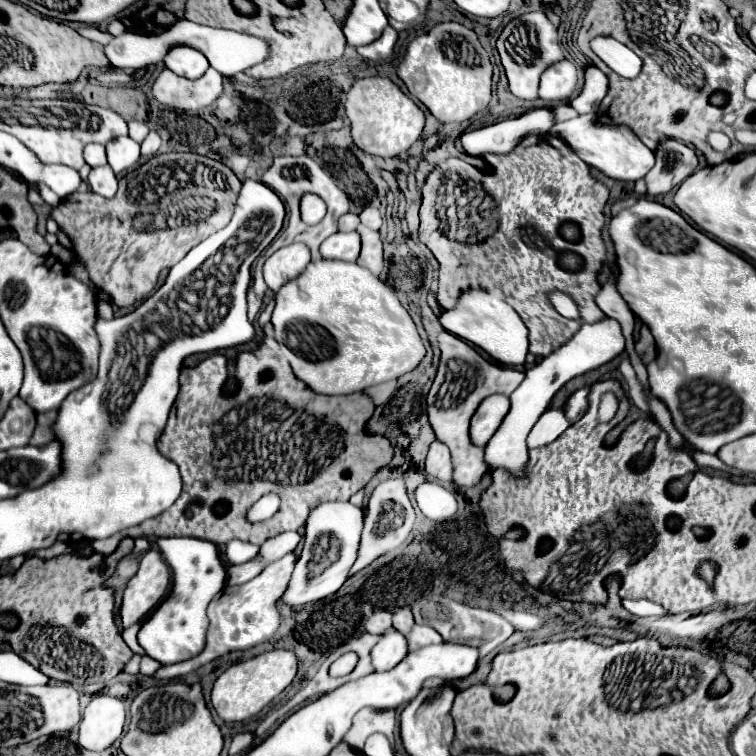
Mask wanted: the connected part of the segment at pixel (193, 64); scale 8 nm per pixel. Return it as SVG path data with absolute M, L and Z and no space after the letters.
M184 45L172 47L172 51L168 51L168 55L164 57L164 65L176 75L182 75L188 79L198 79L210 67L208 59L200 51Z

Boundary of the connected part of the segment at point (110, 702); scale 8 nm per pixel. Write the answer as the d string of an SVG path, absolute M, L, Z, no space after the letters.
M94 695L80 719L80 745L88 751L104 751L122 735L124 719L126 709L120 699Z

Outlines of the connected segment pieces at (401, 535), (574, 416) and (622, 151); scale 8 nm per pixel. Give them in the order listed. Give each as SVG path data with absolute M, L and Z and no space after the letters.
M402 479L382 481L372 491L366 513L364 513L364 529L362 529L362 537L360 537L362 541L360 541L360 551L358 551L356 563L352 565L352 575L362 571L364 567L368 567L370 563L374 563L378 557L400 547L406 541L406 537L410 535L412 525L414 525L414 509L408 501L404 481Z
M590 385L574 391L568 399L568 411L566 411L566 419L570 423L576 423L586 411L588 411L588 395L590 395Z
M588 115L556 123L552 131L558 135L590 165L604 175L618 181L638 181L654 167L654 153L624 125L596 125Z

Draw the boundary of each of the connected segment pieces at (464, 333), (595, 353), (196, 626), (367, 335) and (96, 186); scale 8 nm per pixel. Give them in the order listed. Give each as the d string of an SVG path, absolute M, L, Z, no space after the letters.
M480 285L462 291L456 307L440 315L440 323L450 333L484 349L492 359L496 359L502 365L508 367L524 365L524 359L528 355L528 327L500 291L484 289Z
M604 317L602 321L596 321L592 325L582 325L580 331L568 339L562 347L558 347L554 353L544 357L538 365L526 371L524 381L518 385L518 389L510 395L512 407L508 415L504 417L500 429L492 435L492 439L486 443L484 449L484 461L491 470L504 469L512 477L522 479L526 477L526 465L528 465L528 445L526 437L536 425L536 421L548 411L552 397L558 393L558 389L570 381L572 377L578 377L586 371L592 371L610 359L614 359L625 350L625 338L621 334L621 327L612 317Z
M162 537L156 541L162 551L166 563L174 573L174 587L166 601L142 623L138 631L138 643L146 649L146 653L162 665L178 663L184 659L196 657L204 649L208 617L206 607L208 601L224 587L226 569L218 553L218 545L206 539L194 537Z
M312 261L302 275L286 283L276 293L272 325L276 331L276 341L282 345L294 375L312 391L322 395L348 395L390 379L398 379L418 367L426 355L416 325L398 301L396 291L368 269L348 261Z
M104 165L104 167L96 167L88 173L88 185L92 187L94 193L102 195L102 197L114 197L116 189L118 189L118 179L114 175L114 171Z

